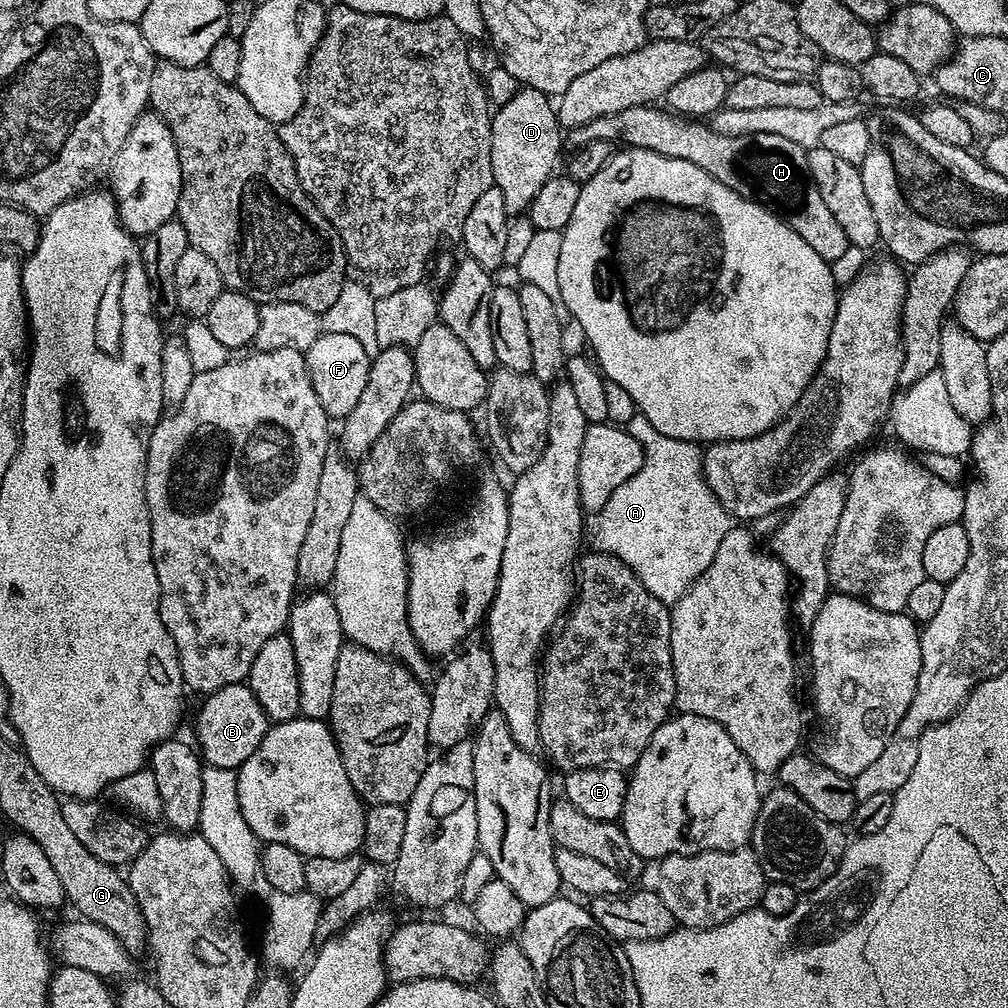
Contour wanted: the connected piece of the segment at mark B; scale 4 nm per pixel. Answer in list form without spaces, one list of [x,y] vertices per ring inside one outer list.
[[[244,682],[222,686],[222,690],[207,693],[203,700],[204,705],[196,716],[195,740],[203,763],[214,768],[239,770],[242,762],[258,750],[258,742],[262,742],[267,734],[270,727],[268,715],[262,706],[258,706],[258,700]]]

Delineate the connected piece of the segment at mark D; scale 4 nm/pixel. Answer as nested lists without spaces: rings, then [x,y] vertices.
[[[521,87],[508,102],[492,112],[492,183],[502,190],[502,202],[506,202],[508,213],[527,213],[534,194],[538,194],[538,190],[542,190],[542,186],[557,171],[560,140],[562,144],[562,127],[557,120],[557,109],[543,92]]]

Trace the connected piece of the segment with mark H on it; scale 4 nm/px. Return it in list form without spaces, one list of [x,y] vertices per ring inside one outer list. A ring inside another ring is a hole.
[[[652,104],[632,106],[630,109],[620,110],[618,113],[595,118],[593,121],[587,122],[586,125],[571,129],[566,136],[567,143],[569,140],[572,143],[571,147],[578,149],[584,144],[599,140],[613,142],[625,140],[623,142],[625,145],[685,160],[702,170],[706,170],[706,174],[710,174],[718,182],[722,182],[722,186],[734,190],[742,198],[763,204],[782,223],[790,226],[790,230],[794,230],[794,234],[798,234],[798,238],[802,238],[802,242],[806,242],[806,246],[810,246],[810,250],[814,250],[814,254],[818,254],[818,258],[831,262],[841,258],[842,254],[846,252],[849,246],[846,233],[843,232],[842,226],[838,226],[834,214],[830,214],[830,209],[827,208],[826,201],[823,200],[818,186],[814,186],[814,178],[808,169],[806,150],[802,146],[798,146],[798,142],[790,142],[787,138],[781,138],[778,135],[727,136],[711,126],[703,128],[700,125],[703,123],[689,122],[685,117],[678,116],[671,110],[658,107],[660,106]]]

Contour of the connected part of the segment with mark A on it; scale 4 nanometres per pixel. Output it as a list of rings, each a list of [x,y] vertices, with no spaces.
[[[639,414],[630,420],[626,430],[642,446],[644,461],[638,474],[622,482],[622,486],[610,494],[606,506],[595,517],[595,547],[626,562],[648,593],[671,606],[682,598],[682,594],[686,594],[686,590],[690,590],[706,566],[714,562],[714,554],[718,554],[718,546],[722,546],[722,538],[726,538],[733,528],[734,520],[704,477],[704,453],[699,443],[670,438],[670,434],[654,430],[647,418]]]

